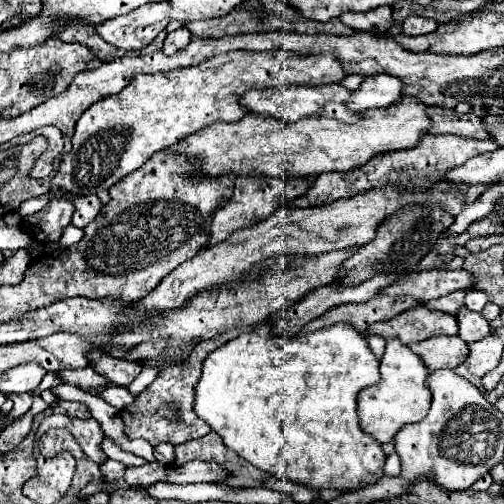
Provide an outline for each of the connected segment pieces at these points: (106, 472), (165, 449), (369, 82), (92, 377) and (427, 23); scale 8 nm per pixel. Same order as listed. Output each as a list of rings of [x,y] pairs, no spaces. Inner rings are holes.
[[[108,459],[108,461],[100,467],[100,471],[102,471],[102,475],[104,475],[104,481],[116,481],[116,479],[120,479],[120,477],[124,475],[126,467],[124,467],[122,463],[114,461],[114,459]]]
[[[162,443],[162,445],[154,447],[154,457],[162,465],[172,465],[174,463],[174,445]]]
[[[386,73],[370,75],[362,79],[360,87],[350,95],[350,101],[346,101],[346,105],[350,105],[350,109],[354,111],[388,107],[402,97],[400,91],[402,91],[402,81],[398,77],[390,77]]]
[[[84,367],[84,369],[76,369],[76,371],[72,371],[72,369],[68,369],[68,371],[62,371],[62,373],[58,373],[66,383],[70,383],[70,385],[76,385],[76,387],[80,387],[80,389],[84,389],[84,391],[100,391],[108,381],[104,379],[104,377],[100,377],[94,369],[90,369],[90,367]]]
[[[406,17],[406,21],[402,23],[402,33],[404,35],[426,35],[426,33],[432,33],[438,29],[438,23],[436,21],[430,21],[430,19],[424,19],[424,17]]]

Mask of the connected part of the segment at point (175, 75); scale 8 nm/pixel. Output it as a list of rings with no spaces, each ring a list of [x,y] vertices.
[[[230,51],[230,53],[222,53],[222,55],[216,55],[216,57],[210,57],[206,59],[204,63],[196,65],[196,67],[186,67],[186,69],[174,69],[174,71],[168,71],[168,73],[154,73],[154,75],[136,75],[132,79],[132,83],[118,95],[112,95],[112,97],[106,97],[104,101],[98,101],[96,105],[88,107],[82,117],[78,119],[76,123],[76,131],[74,131],[74,137],[72,137],[72,151],[66,153],[62,157],[62,163],[58,167],[58,173],[56,177],[50,181],[50,193],[54,193],[56,197],[62,197],[62,195],[96,195],[100,191],[108,191],[114,183],[118,183],[122,177],[130,175],[132,171],[140,169],[154,153],[166,149],[166,147],[172,147],[176,145],[178,141],[184,141],[188,135],[194,135],[198,133],[200,129],[216,123],[216,121],[240,121],[244,115],[246,115],[246,109],[238,103],[238,97],[242,97],[244,91],[248,89],[266,89],[266,87],[282,87],[282,85],[328,85],[328,83],[338,83],[342,77],[346,77],[342,65],[338,63],[338,59],[334,59],[330,53],[322,53],[322,55],[306,55],[302,57],[300,53],[292,53],[292,51],[262,51],[262,53],[250,53],[250,51]]]

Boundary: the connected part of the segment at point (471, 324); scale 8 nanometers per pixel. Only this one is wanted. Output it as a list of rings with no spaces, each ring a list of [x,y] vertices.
[[[458,309],[456,313],[456,321],[458,321],[458,337],[462,337],[462,341],[472,343],[472,341],[480,341],[490,333],[490,325],[488,321],[470,309]]]

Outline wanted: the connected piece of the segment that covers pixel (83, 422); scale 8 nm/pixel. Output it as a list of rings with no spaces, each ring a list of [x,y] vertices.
[[[48,415],[46,419],[42,419],[40,427],[34,439],[34,449],[39,451],[39,441],[41,437],[50,431],[50,429],[68,429],[70,435],[78,441],[78,445],[84,449],[84,453],[96,461],[98,465],[102,465],[106,461],[106,455],[100,449],[104,431],[100,427],[100,423],[96,419],[76,419],[76,417],[66,417],[66,415]]]

